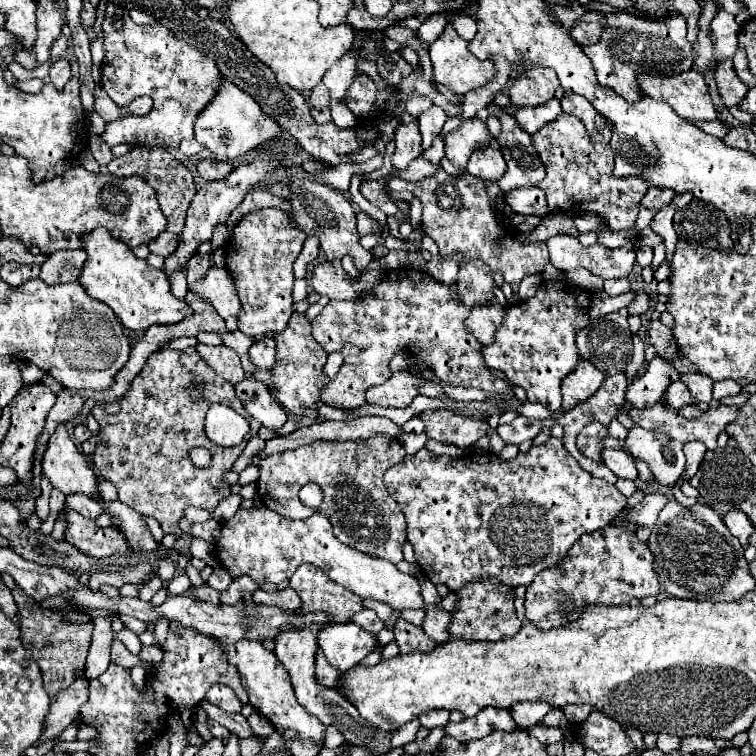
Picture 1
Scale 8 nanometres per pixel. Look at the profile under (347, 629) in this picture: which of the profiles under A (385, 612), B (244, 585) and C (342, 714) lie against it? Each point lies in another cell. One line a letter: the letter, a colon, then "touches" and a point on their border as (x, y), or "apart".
A: apart
B: apart
C: touches (316, 638)

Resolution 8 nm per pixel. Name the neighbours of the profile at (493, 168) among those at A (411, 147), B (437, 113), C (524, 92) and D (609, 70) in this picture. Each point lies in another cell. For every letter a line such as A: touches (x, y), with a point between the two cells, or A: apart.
A: apart
B: apart
C: apart
D: apart

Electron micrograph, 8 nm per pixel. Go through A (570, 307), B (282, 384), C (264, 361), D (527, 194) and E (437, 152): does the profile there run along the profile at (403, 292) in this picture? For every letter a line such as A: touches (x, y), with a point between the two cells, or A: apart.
A: touches (483, 358)
B: touches (316, 339)
C: apart
D: apart
E: apart

